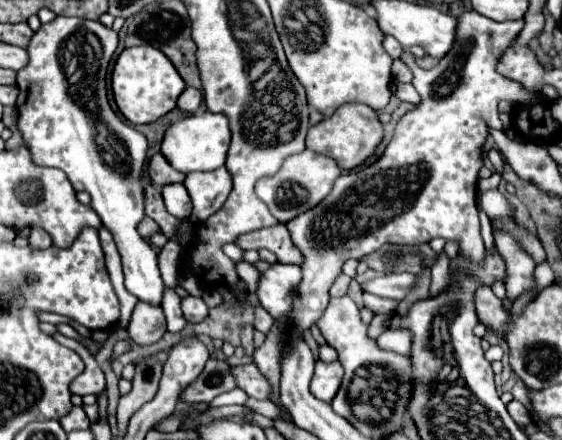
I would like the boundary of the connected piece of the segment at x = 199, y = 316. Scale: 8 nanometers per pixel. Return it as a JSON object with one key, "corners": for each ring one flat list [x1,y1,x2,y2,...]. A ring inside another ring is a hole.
{"corners":[[186,296,182,298,182,312,188,322,202,322,208,316,208,306,204,304,202,298]]}

